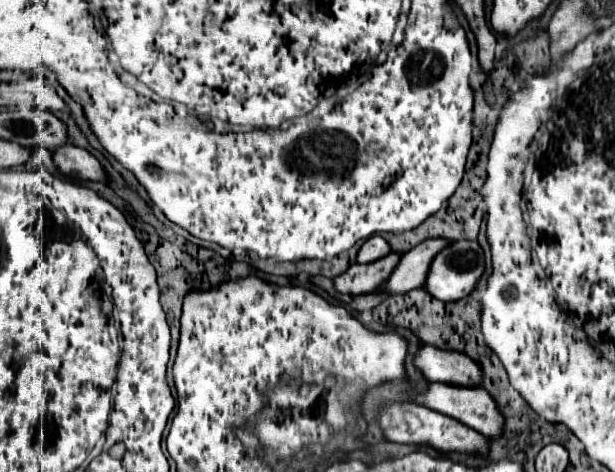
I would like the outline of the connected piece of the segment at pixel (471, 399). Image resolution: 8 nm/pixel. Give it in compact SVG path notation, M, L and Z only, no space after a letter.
M432 383L426 393L418 395L416 403L426 405L444 415L450 415L450 417L462 421L464 425L480 431L486 437L496 439L504 433L504 415L498 409L498 403L494 401L494 397L482 387L458 387L458 385L446 385L446 383Z

